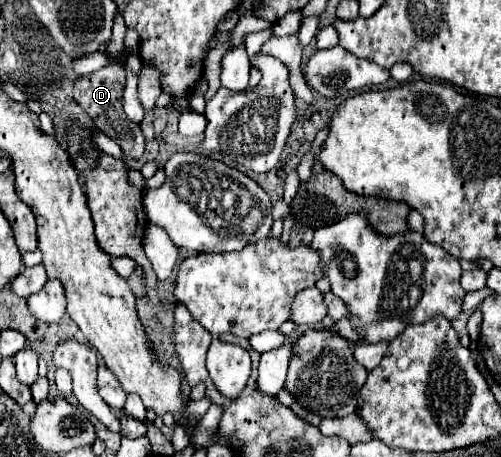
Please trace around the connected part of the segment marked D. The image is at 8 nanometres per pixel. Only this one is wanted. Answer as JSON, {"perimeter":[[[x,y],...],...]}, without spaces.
{"perimeter":[[[111,65],[111,67],[95,71],[93,75],[79,77],[75,81],[73,97],[87,111],[87,115],[93,119],[97,129],[119,143],[125,157],[139,159],[143,155],[143,151],[145,151],[145,135],[141,131],[141,125],[129,121],[125,111],[123,111],[123,87],[125,87],[125,81],[123,81],[123,77],[119,79],[117,73],[123,73],[121,65]]]}

